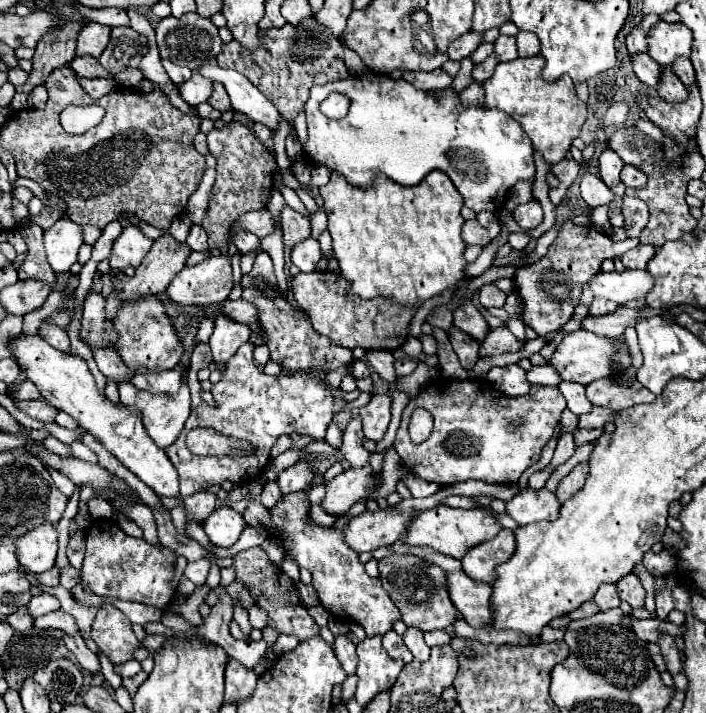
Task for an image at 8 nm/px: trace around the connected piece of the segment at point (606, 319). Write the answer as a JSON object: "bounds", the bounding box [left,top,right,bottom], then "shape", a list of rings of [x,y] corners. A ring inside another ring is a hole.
{"bounds":[581,306,657,338],"shape":[[[619,306],[615,312],[605,314],[605,316],[591,316],[591,314],[589,314],[587,318],[583,318],[581,328],[589,330],[589,332],[595,332],[595,334],[599,334],[599,336],[617,338],[617,336],[623,336],[623,332],[625,332],[627,326],[635,326],[639,314],[651,316],[651,314],[657,314],[657,310],[645,308],[643,312],[639,312],[639,310],[629,310],[629,308]]]}

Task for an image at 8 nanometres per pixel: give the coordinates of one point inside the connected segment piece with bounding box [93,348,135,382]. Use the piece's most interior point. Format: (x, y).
(109, 362)

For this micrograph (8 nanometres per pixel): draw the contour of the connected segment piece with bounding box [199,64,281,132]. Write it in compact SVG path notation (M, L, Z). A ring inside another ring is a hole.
M217 64L211 66L201 66L199 72L203 76L209 76L213 82L221 82L227 88L227 94L231 98L233 110L245 114L253 122L261 122L273 132L279 128L279 110L273 106L271 100L267 100L245 76L241 76L235 70L223 70Z

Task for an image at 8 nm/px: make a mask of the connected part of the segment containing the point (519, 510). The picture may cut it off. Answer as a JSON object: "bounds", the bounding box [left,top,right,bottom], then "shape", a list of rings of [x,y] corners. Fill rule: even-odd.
{"bounds":[507,488,561,526],"shape":[[[523,488],[507,502],[507,514],[519,526],[527,526],[541,520],[555,520],[559,516],[559,508],[561,504],[557,496],[547,488],[541,490]]]}

